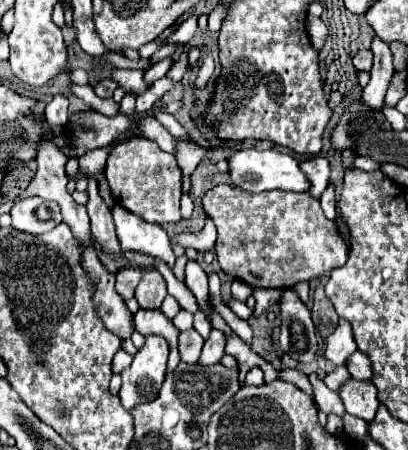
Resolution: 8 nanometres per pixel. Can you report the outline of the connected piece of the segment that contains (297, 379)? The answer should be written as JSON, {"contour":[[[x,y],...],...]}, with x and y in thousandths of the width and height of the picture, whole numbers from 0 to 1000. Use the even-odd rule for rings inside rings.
{"contour":[[[691,822],[686,831],[691,844],[706,844],[706,849],[721,849],[735,867],[745,867],[755,880],[770,880],[770,867],[765,867],[765,853],[755,849],[755,836],[740,827],[740,822]]]}

